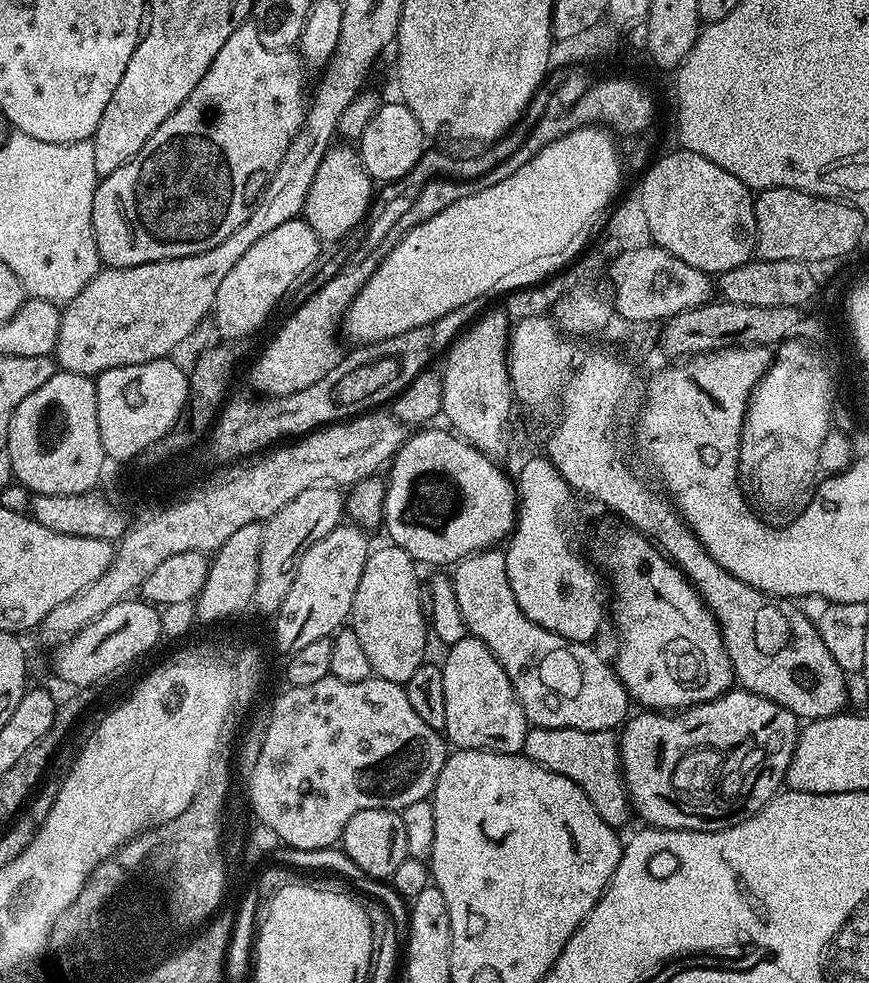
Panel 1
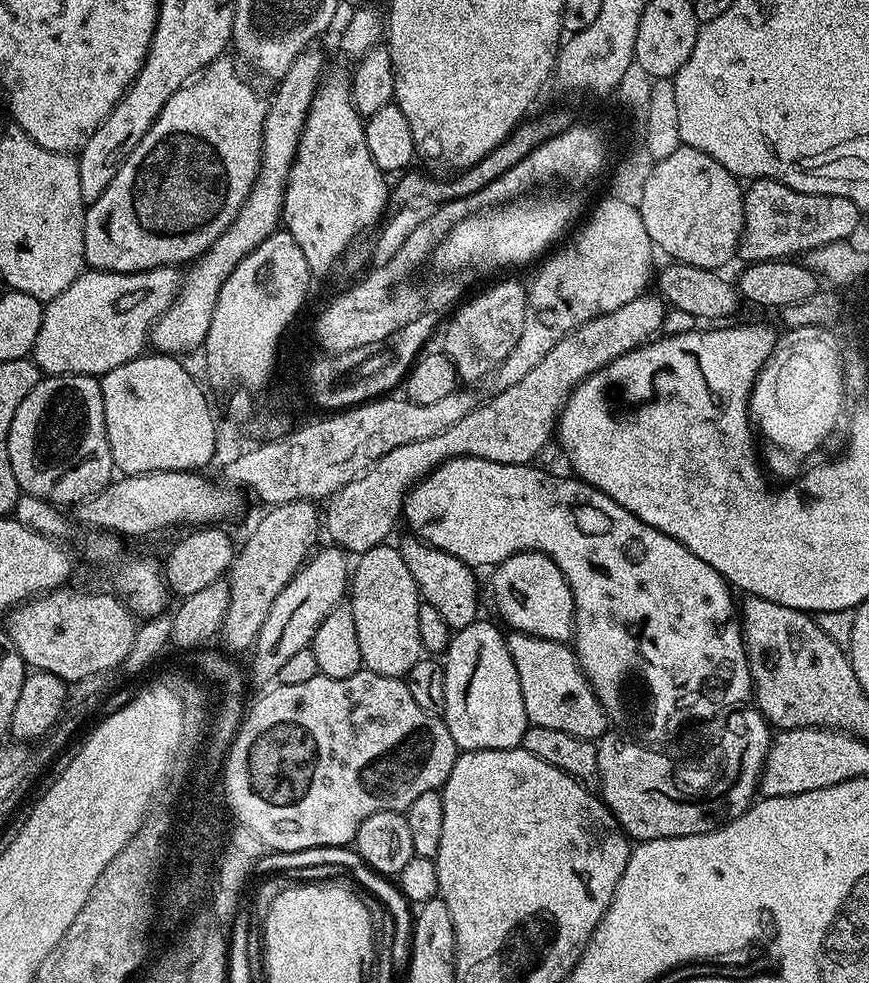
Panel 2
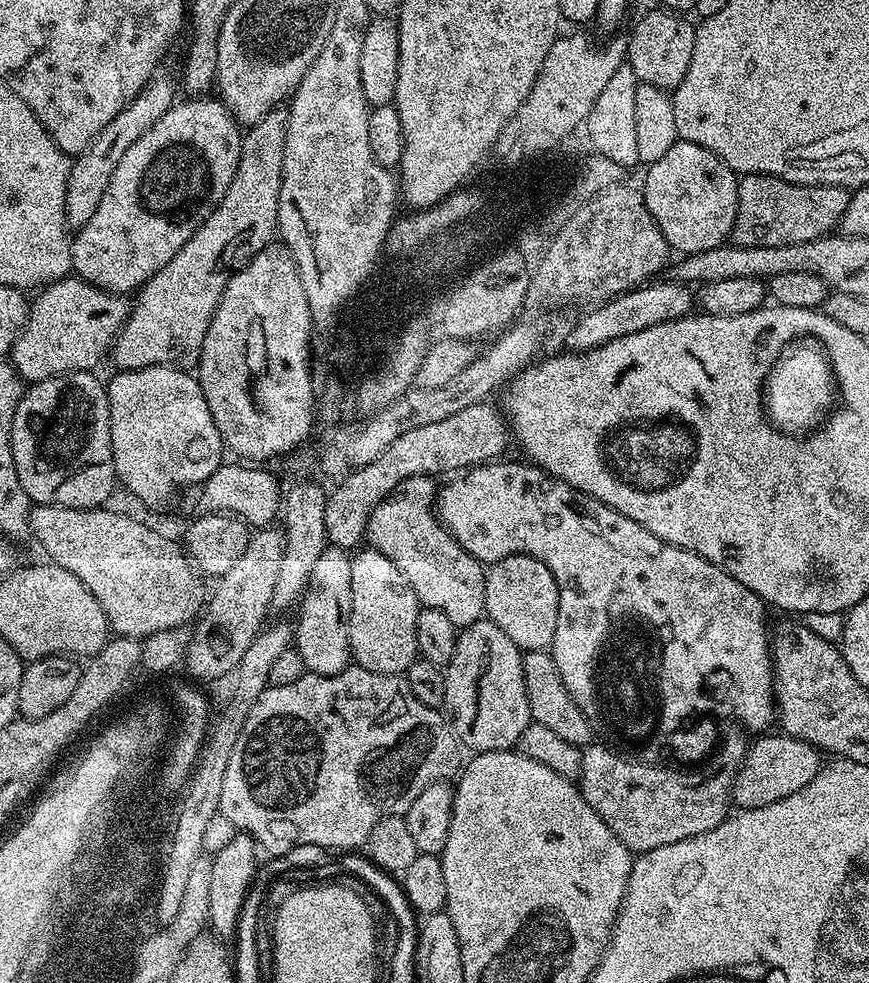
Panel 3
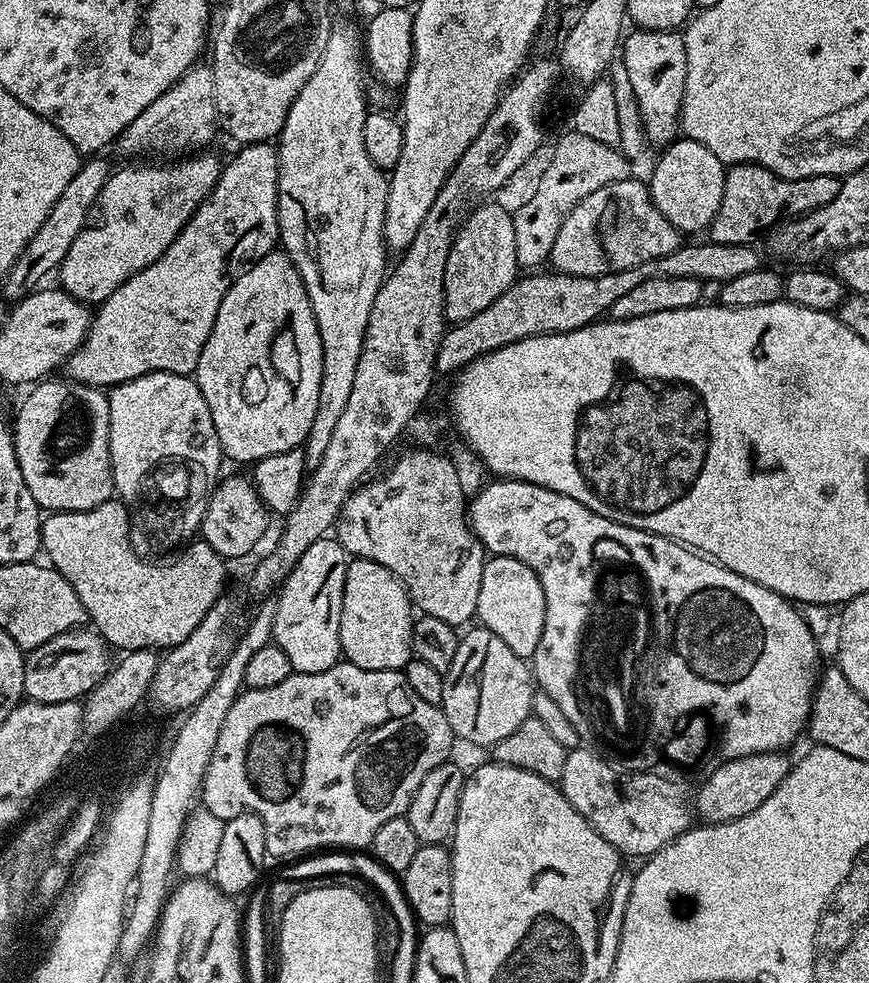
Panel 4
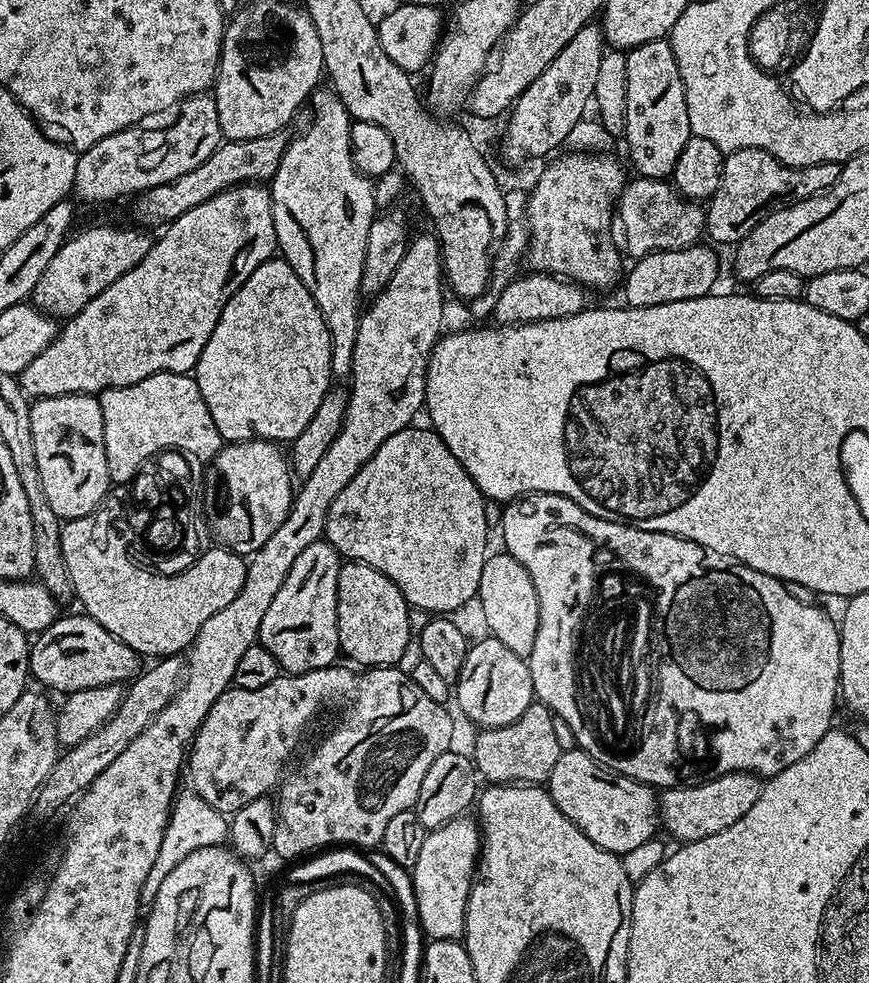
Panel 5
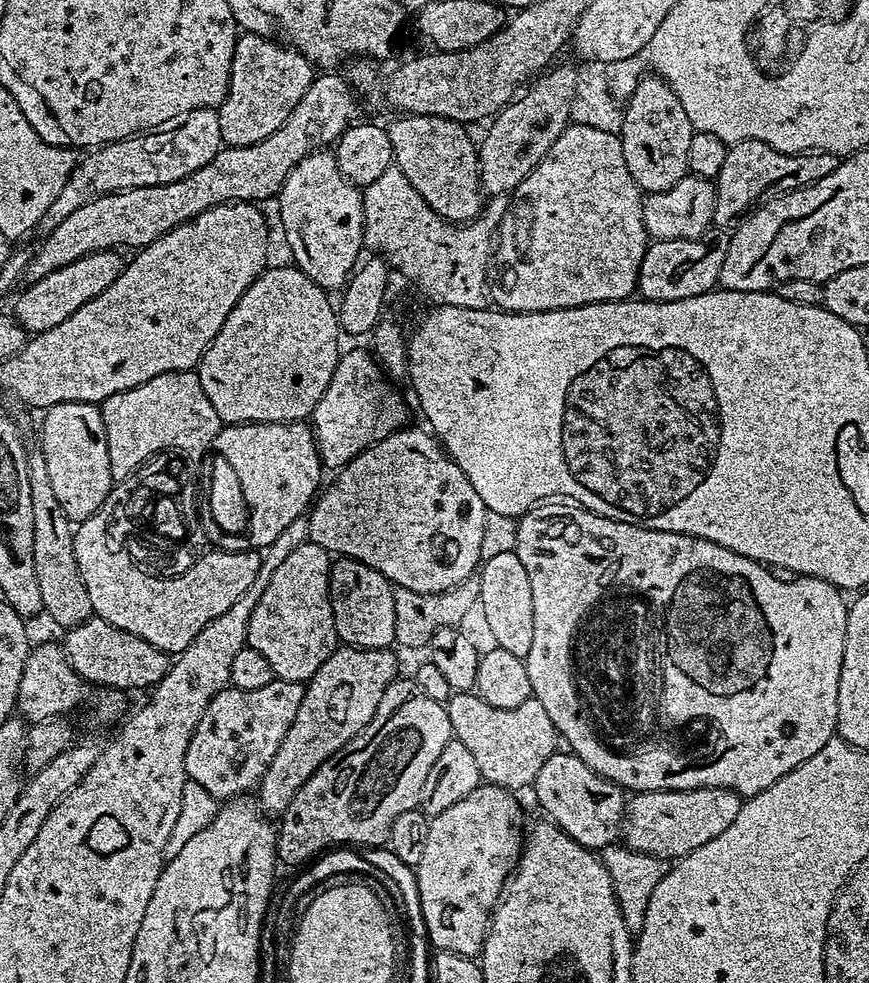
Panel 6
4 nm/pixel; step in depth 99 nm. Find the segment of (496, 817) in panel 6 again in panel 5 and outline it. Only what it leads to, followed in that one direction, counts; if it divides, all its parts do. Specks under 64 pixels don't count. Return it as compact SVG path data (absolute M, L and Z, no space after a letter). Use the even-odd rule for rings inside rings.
M459 816L441 828L431 829L422 842L418 862L410 869L417 919L428 940L460 940L464 934L468 895L478 872L482 837L475 819Z

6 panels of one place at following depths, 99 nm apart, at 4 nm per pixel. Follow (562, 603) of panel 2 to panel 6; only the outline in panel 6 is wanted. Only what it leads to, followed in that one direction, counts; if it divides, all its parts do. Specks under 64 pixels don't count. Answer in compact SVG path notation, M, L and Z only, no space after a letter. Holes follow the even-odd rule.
M515 551L495 555L481 563L478 581L479 601L486 612L486 623L495 635L498 648L527 658L534 642L534 598L530 594L530 578L526 574L526 566L522 566Z

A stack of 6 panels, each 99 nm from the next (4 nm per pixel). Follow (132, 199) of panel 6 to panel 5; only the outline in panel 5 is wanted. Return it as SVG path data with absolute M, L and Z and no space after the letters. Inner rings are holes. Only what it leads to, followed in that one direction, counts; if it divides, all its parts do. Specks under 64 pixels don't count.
M283 131L275 132L273 136L221 143L210 158L202 162L196 169L182 174L171 184L154 186L144 192L136 200L138 201L136 214L141 220L139 223L167 226L182 214L186 214L186 210L194 210L194 206L202 206L202 202L206 202L226 190L237 188L239 184L259 184L271 181L288 148L289 139L289 133Z

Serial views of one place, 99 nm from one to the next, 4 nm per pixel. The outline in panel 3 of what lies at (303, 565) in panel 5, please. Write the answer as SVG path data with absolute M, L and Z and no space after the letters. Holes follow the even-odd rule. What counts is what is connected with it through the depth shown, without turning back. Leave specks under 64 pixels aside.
M329 546L318 562L314 562L312 576L299 601L300 613L294 623L294 647L302 654L302 662L309 673L333 676L349 667L348 619L350 618L350 562L352 556L343 548Z

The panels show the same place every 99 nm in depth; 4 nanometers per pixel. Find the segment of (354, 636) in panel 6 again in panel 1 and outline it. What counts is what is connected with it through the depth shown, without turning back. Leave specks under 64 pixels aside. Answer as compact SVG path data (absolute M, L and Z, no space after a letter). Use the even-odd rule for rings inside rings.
M389 543L387 547L373 547L369 551L354 593L350 627L354 634L358 634L358 642L373 673L384 680L405 685L414 675L414 670L425 663L430 624L419 605L422 585L416 577L417 561L397 544Z

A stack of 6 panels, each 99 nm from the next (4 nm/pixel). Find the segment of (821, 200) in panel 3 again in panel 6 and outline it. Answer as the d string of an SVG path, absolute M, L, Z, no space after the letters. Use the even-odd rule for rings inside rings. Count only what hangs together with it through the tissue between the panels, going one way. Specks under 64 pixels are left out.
M743 140L731 145L726 162L722 162L722 170L718 170L714 177L716 205L713 225L720 230L731 229L767 200L795 188L805 188L807 184L818 182L818 178L826 178L840 161L841 157L833 152L779 152L774 146L766 146L766 142L757 140Z

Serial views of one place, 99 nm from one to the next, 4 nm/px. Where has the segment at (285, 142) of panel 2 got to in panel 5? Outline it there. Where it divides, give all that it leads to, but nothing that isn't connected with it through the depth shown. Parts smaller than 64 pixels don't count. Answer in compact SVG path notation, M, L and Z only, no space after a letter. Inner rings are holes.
M263 183L239 184L237 188L226 190L214 198L202 202L202 206L194 206L194 210L186 210L186 214L173 220L161 232L164 233L153 239L146 258L142 258L142 262L138 262L138 266L134 266L134 270L126 270L126 274L122 274L122 278L118 278L118 282L106 286L106 290L102 290L102 294L98 294L98 298L86 302L86 306L79 314L65 319L62 327L50 342L50 346L46 346L46 350L42 350L42 354L38 354L38 358L34 358L34 362L30 362L30 366L26 366L26 370L20 373L18 377L20 385L29 397L99 394L105 392L107 388L128 388L131 384L142 382L142 378L150 378L159 372L191 373L202 354L202 346L206 346L206 342L210 342L210 334L214 334L214 326L218 326L218 318L222 318L222 310L226 306L226 302L230 302L230 298L240 289L242 282L246 282L246 278L250 278L250 274L254 274L254 270L258 270L258 266L262 266L262 262L273 259L278 248L274 230L274 214L272 213L272 193Z

